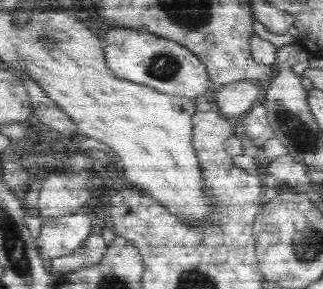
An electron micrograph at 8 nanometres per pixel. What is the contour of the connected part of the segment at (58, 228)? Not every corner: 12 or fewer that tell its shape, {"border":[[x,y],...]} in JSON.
{"border":[[91,212],[43,220],[42,260],[82,248],[95,229]]}

